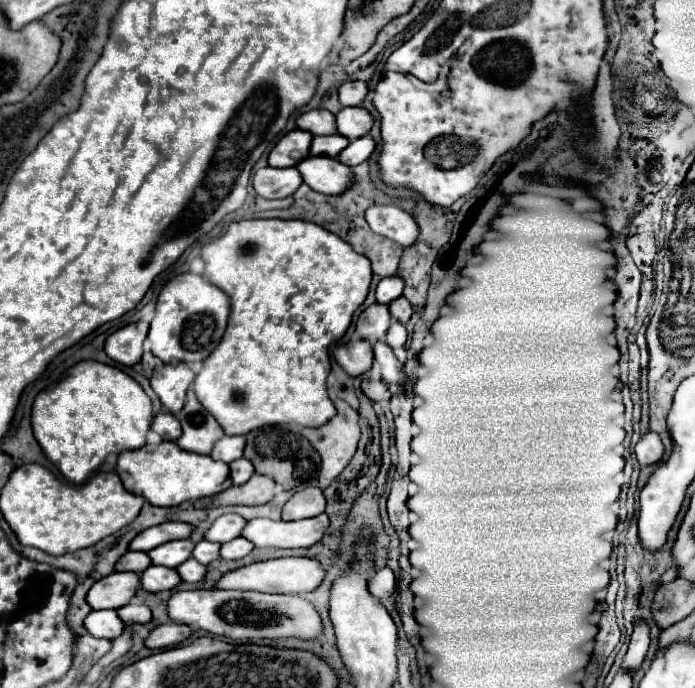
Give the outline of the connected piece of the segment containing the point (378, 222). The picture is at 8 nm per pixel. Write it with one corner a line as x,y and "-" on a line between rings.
371,205
365,211
365,221
377,235
383,235
403,247
409,247
409,243
417,239
417,223
397,205

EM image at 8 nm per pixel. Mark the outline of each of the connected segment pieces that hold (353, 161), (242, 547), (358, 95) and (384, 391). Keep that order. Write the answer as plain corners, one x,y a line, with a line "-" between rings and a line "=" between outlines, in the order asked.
365,135
365,137
359,137
359,139
351,141
351,143
337,155
337,159
339,159
341,163
353,167
353,165
359,165
359,163
367,161
369,155
373,153
373,149
375,149
373,139
371,139
369,135
=
237,537
237,539
231,539
231,541
223,543
219,553
221,553
223,559
241,559
241,557
245,557
251,549
253,549
253,543
249,543
247,539
=
349,81
339,87
339,103
343,107
359,105
367,95
367,83
363,81
=
363,381
361,383
361,389
363,393
371,399
371,401
387,401
391,399
391,391
389,391
389,385
385,381

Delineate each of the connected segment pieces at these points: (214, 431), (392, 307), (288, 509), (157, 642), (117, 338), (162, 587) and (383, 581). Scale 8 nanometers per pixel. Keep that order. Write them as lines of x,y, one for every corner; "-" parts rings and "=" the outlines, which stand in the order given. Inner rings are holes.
193,389
187,391
187,399
185,399
183,409
185,409
185,429
183,429
185,441
183,441
183,435
181,435
177,439
177,445
181,445
185,451
209,455
211,449
213,449
213,443
217,439
221,439
221,435
223,435
221,425
199,403
199,399
195,397
=
401,295
401,297
397,297
397,299
393,299
393,301
389,303
389,311
391,311
393,319
397,319
397,321
401,321
401,323
407,323
409,317
411,317
411,313
413,313
413,307
411,307
411,303
=
305,487
297,491
285,505
283,505
283,521
297,521
317,517
325,511
325,497
323,491
317,487
=
165,623
155,627
149,637
145,639
145,647
149,649
163,649
163,647
173,647
185,641
191,635
191,629
187,625
177,625
177,623
=
147,321
131,323
115,331
105,343
105,353
121,365
135,365
143,355
143,341
147,337
147,331
149,331
=
151,565
147,567
143,573
141,573
141,587
145,591
167,591
167,589
173,589
181,583
179,575
175,569
169,569
169,567
157,567
157,565
=
389,567
379,569
371,575
369,579
369,591
371,595
383,599
383,597
391,597
395,593
395,575

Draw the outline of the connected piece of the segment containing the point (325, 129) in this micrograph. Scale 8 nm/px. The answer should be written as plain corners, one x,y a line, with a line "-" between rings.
313,109
307,113
301,113
297,117
297,127
303,131
309,131
311,135
333,135
335,129
335,115
327,109

